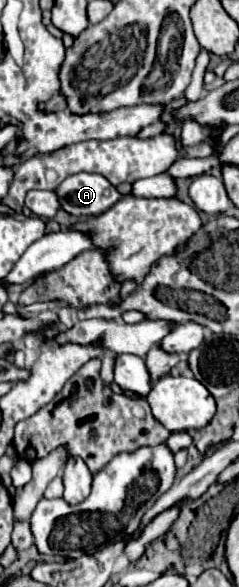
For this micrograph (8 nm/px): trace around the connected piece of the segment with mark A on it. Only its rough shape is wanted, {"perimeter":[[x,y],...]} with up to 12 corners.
{"perimeter":[[72,174],[54,190],[72,216],[98,216],[122,194],[100,174]]}

